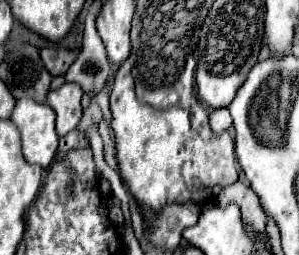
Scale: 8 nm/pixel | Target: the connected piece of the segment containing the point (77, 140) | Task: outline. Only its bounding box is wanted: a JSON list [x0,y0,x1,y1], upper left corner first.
[57,129,89,157]

